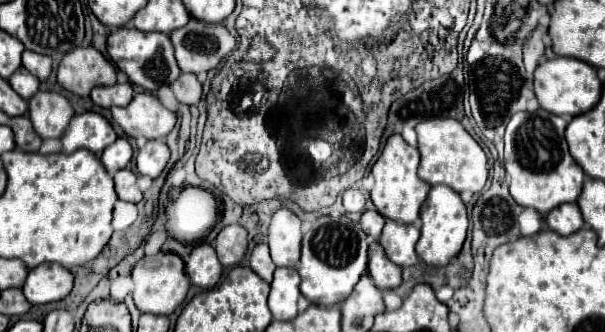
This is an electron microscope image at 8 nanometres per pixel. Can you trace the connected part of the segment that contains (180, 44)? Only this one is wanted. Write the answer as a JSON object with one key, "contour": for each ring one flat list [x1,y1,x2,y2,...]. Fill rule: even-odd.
{"contour":[[190,19,186,27,174,31,170,35,178,67,184,73,202,73,214,69,234,47,236,39,230,31,218,23,202,23,198,19]]}

